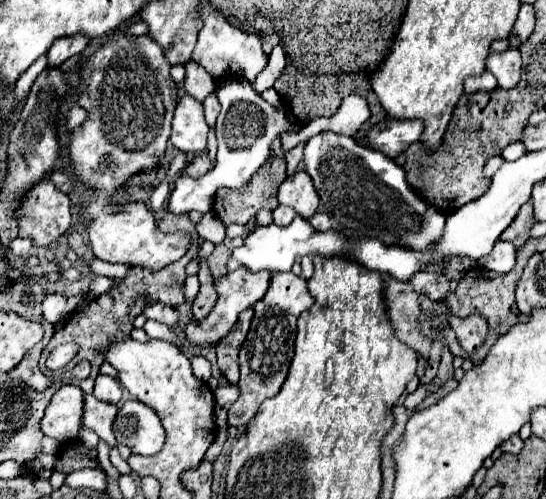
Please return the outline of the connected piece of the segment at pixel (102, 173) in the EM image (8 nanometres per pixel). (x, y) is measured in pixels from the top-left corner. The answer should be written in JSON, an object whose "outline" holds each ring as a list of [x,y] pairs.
{"outline":[[[114,32],[102,46],[98,46],[86,64],[80,64],[80,84],[78,84],[78,104],[88,112],[86,120],[74,128],[68,136],[68,158],[70,168],[84,184],[88,198],[78,210],[78,220],[88,230],[88,242],[92,252],[110,264],[140,266],[144,270],[162,270],[164,266],[180,260],[190,250],[190,234],[177,232],[162,234],[156,228],[156,220],[144,202],[120,202],[112,204],[112,196],[120,190],[134,174],[144,170],[156,170],[166,152],[166,142],[170,138],[172,114],[178,102],[178,84],[170,78],[170,66],[164,58],[164,50],[146,36],[130,36],[126,32]]]}

